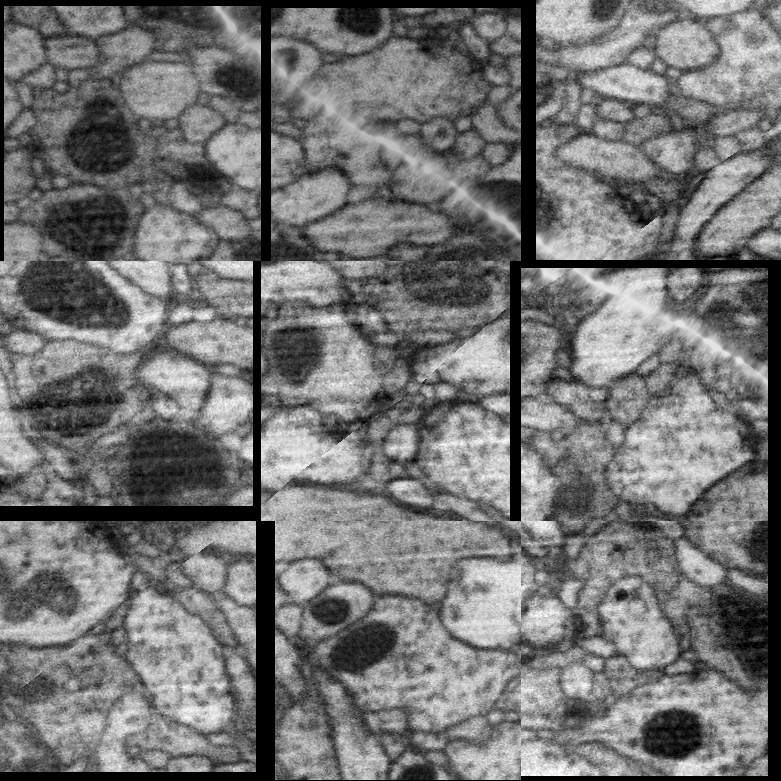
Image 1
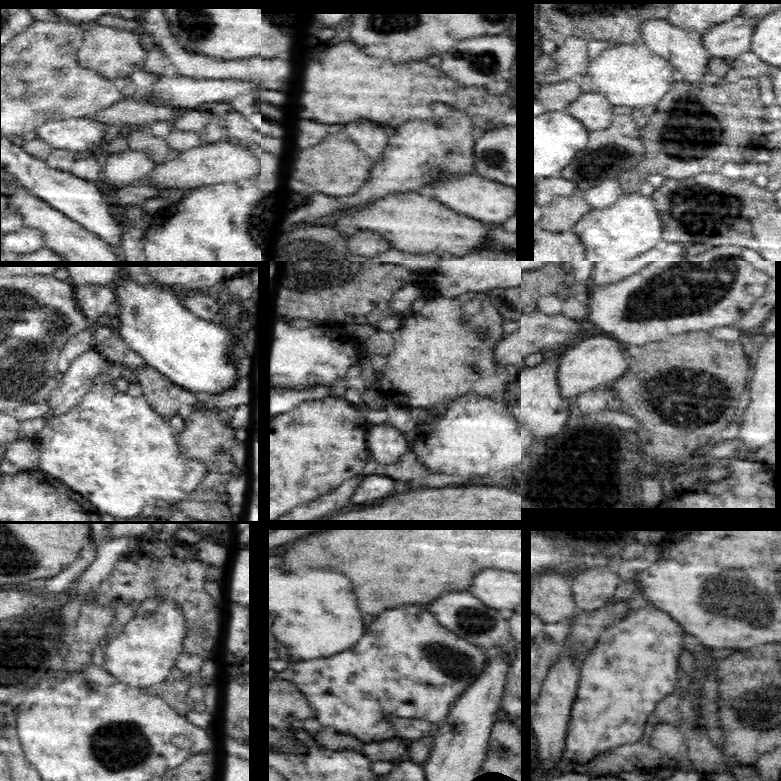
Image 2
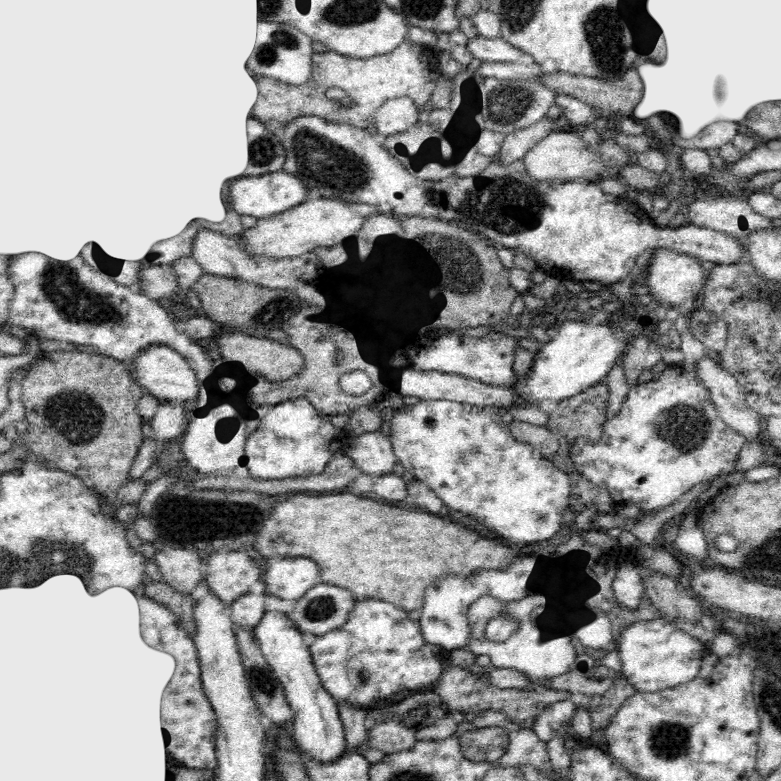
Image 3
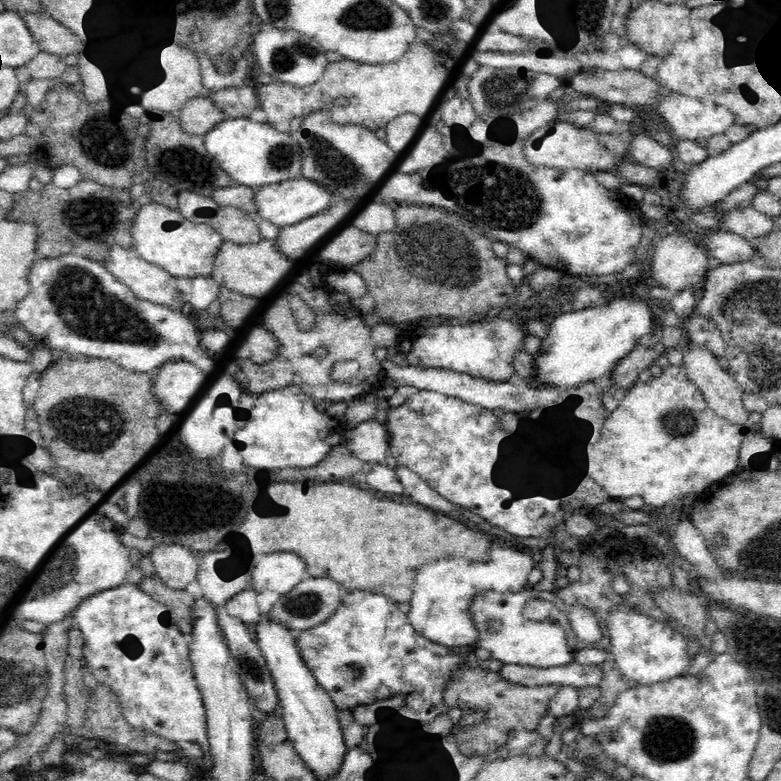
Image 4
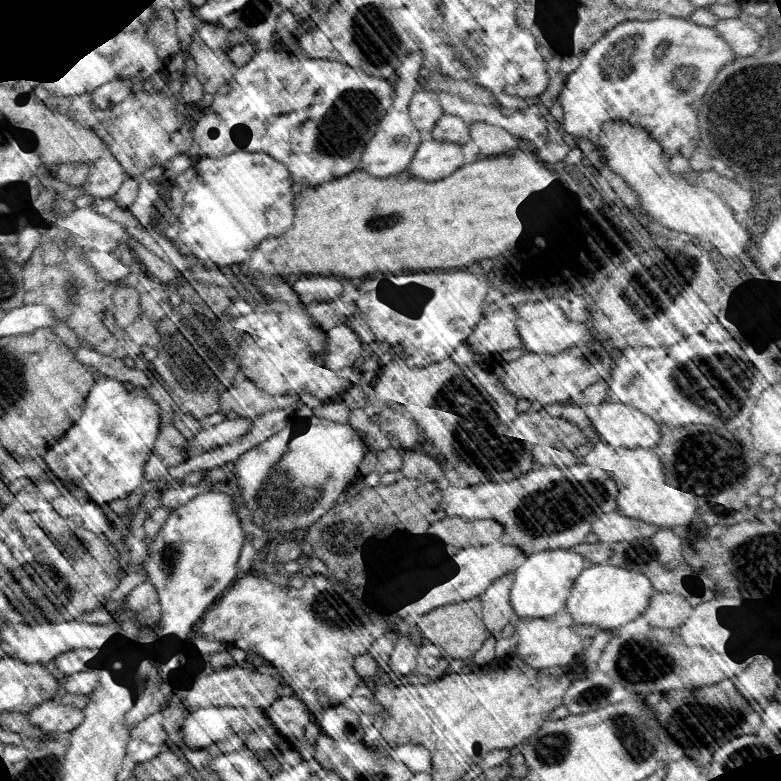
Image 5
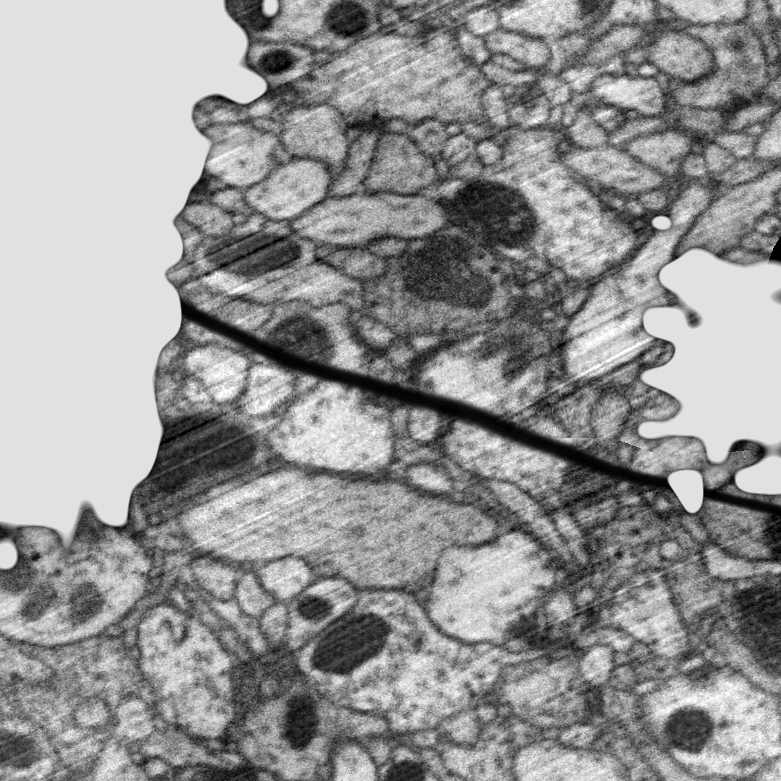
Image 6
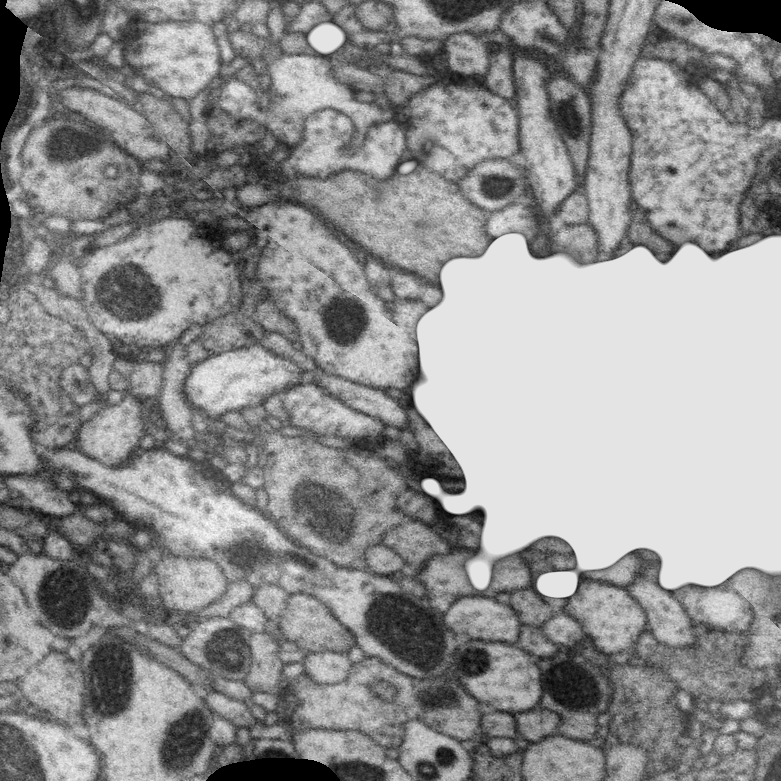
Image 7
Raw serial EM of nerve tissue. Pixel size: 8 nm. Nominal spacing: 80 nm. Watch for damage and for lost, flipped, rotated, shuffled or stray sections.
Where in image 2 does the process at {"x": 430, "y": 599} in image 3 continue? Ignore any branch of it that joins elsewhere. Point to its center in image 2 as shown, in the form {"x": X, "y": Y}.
{"x": 316, "y": 612}

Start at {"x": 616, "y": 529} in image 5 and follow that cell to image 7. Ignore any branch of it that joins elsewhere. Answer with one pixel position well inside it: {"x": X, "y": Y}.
{"x": 532, "y": 610}

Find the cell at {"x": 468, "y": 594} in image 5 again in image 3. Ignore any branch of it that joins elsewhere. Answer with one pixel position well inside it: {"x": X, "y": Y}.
{"x": 318, "y": 223}

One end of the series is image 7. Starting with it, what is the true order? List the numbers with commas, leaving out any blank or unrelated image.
7, 3, 4, 2, 1, 6, 5

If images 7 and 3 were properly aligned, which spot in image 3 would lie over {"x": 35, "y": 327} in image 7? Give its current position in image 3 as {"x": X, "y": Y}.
{"x": 765, "y": 371}

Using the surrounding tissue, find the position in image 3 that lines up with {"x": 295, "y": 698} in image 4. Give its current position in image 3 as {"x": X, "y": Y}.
{"x": 302, "y": 703}

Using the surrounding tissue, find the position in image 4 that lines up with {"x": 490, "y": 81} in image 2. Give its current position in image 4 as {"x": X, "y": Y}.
{"x": 285, "y": 77}

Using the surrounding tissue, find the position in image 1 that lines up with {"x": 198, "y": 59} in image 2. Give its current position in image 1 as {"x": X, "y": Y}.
{"x": 601, "y": 49}

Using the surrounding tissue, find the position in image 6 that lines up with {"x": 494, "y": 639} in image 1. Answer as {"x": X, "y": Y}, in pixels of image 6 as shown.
{"x": 482, "y": 630}

